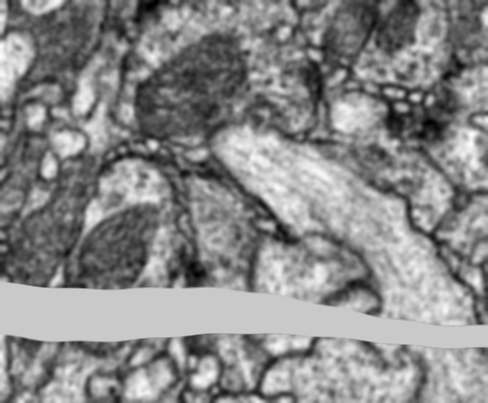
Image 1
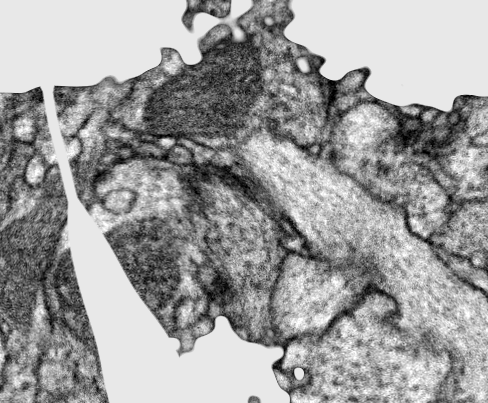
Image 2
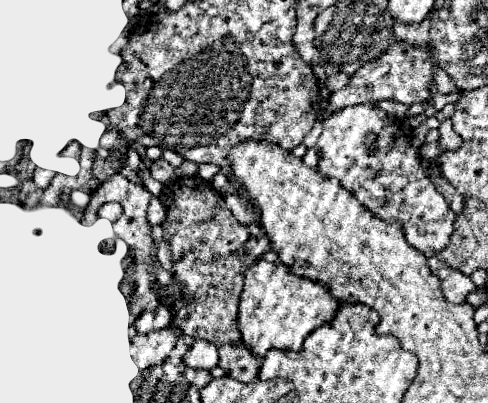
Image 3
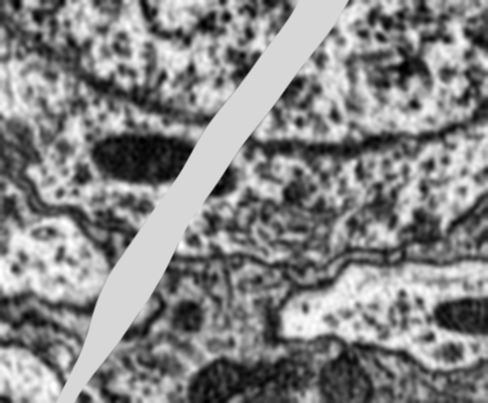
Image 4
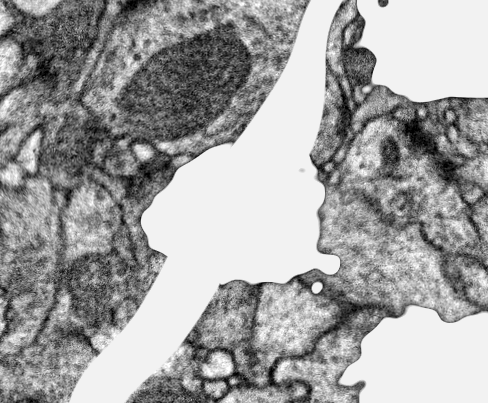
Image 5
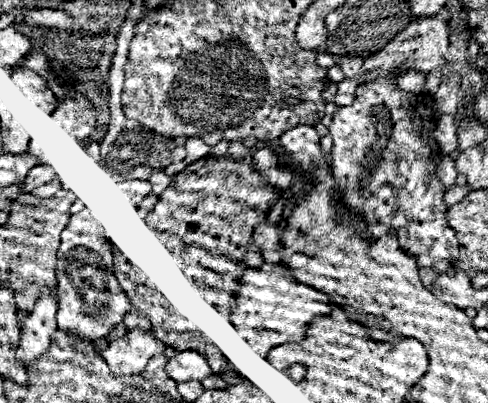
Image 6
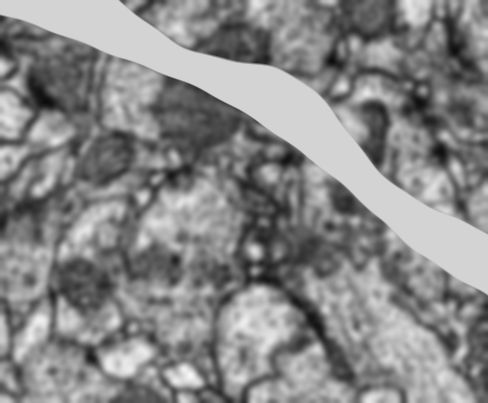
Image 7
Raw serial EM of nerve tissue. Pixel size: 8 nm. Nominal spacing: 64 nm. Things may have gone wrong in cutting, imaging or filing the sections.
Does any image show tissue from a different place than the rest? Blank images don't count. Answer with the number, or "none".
4

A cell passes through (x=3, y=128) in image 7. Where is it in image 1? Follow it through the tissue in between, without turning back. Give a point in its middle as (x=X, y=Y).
(x=12, y=57)

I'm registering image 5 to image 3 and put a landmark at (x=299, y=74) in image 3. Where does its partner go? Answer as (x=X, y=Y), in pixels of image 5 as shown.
(x=331, y=91)

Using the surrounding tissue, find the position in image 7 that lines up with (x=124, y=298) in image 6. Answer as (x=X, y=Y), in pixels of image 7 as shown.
(x=126, y=314)

